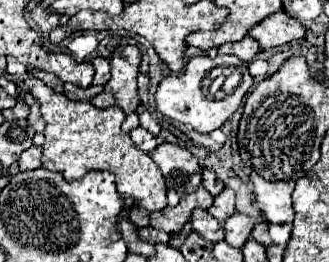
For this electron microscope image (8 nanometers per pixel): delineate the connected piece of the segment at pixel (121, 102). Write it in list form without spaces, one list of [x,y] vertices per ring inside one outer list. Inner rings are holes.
[[[118,46],[110,58],[112,78],[106,82],[104,90],[92,98],[96,108],[118,106],[126,114],[122,124],[124,132],[130,132],[138,126],[136,108],[140,104],[136,90],[136,76],[140,66],[140,50],[136,46]]]

